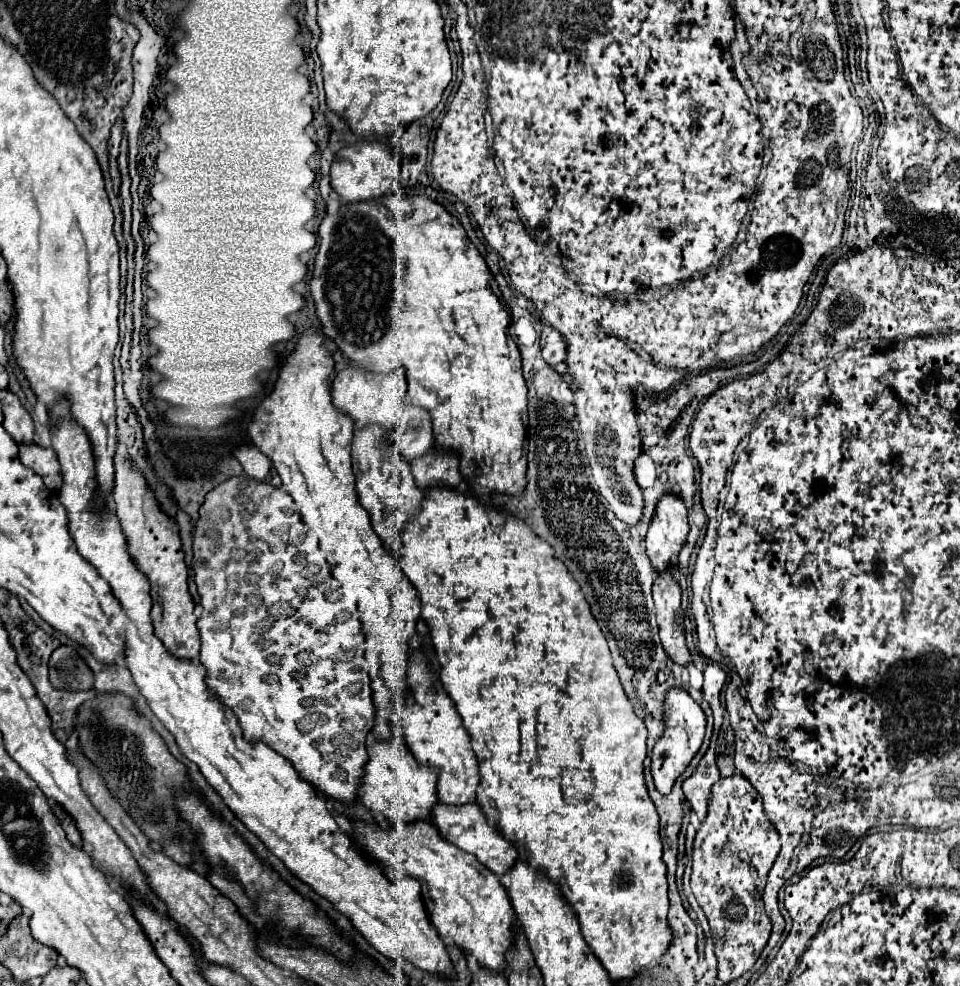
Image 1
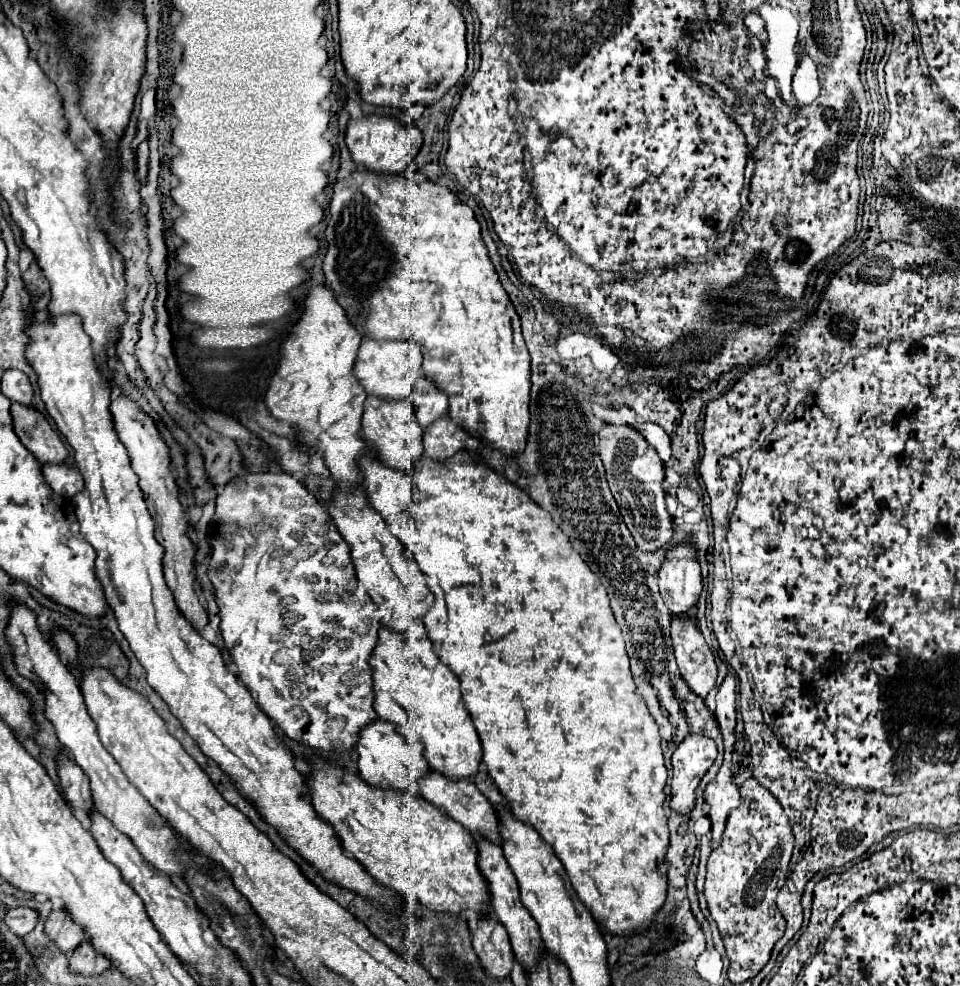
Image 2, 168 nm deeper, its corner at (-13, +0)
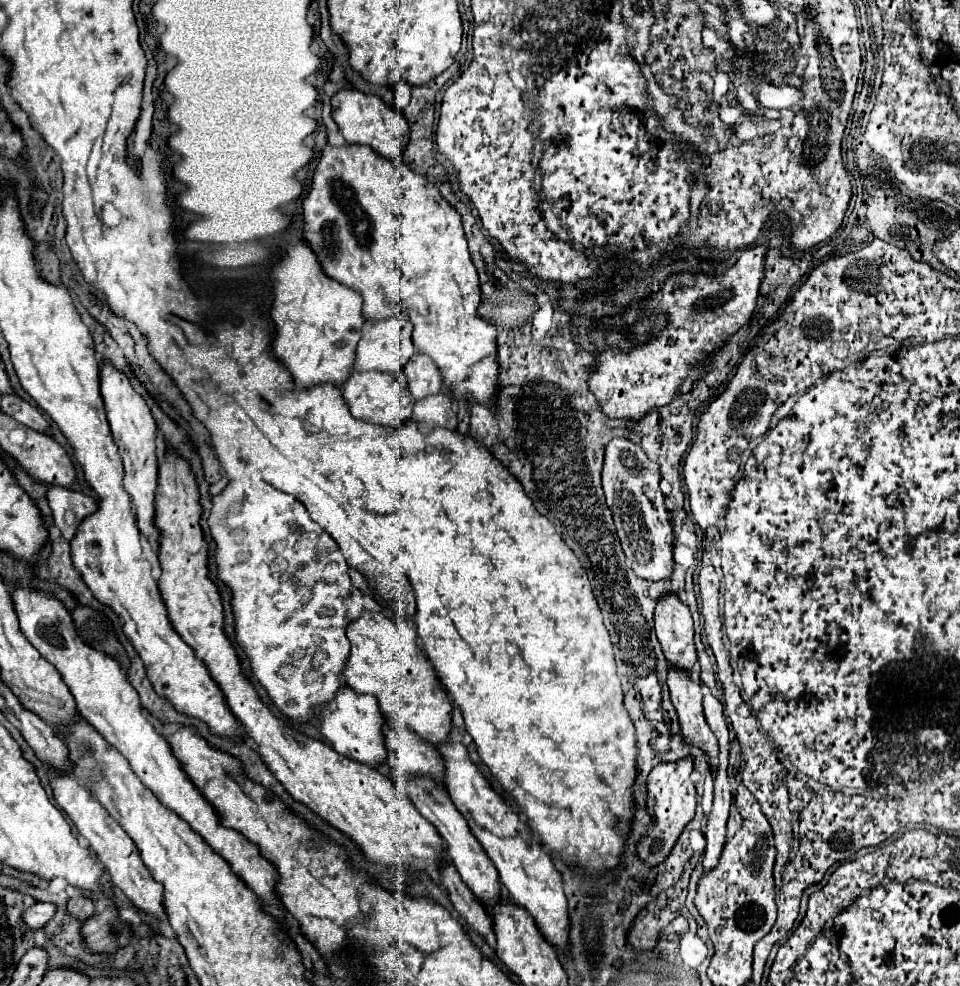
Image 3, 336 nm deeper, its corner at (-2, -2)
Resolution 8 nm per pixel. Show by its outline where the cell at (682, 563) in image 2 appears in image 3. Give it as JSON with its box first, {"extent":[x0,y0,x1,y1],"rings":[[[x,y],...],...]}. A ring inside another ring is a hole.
{"extent":[655,592,697,670],"rings":[[[669,592],[657,600],[655,632],[667,662],[671,666],[691,670],[697,660],[693,644],[693,618],[689,606],[683,604],[677,594]]]}

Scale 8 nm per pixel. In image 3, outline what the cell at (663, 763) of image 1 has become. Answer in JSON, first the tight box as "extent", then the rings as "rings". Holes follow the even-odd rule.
{"extent":[637,756,695,866],"rings":[[[685,756],[677,762],[659,762],[647,780],[647,808],[653,814],[653,824],[649,828],[649,834],[645,840],[641,840],[641,844],[637,846],[639,856],[649,864],[649,866],[657,866],[659,862],[665,860],[665,856],[669,854],[669,850],[673,848],[675,840],[679,838],[683,826],[695,816],[695,784],[691,780],[691,772],[693,772],[693,758]]]}

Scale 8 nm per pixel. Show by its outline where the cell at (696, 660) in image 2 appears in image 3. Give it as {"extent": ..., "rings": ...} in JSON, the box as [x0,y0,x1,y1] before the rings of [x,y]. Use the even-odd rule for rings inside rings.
{"extent":[667,668,717,768],"rings":[[[671,668],[667,670],[667,686],[671,692],[671,702],[677,710],[677,716],[681,720],[681,732],[687,742],[699,746],[707,754],[707,762],[711,768],[717,768],[717,738],[707,726],[707,720],[703,716],[703,694],[701,694],[701,680],[685,670],[685,668]]]}

